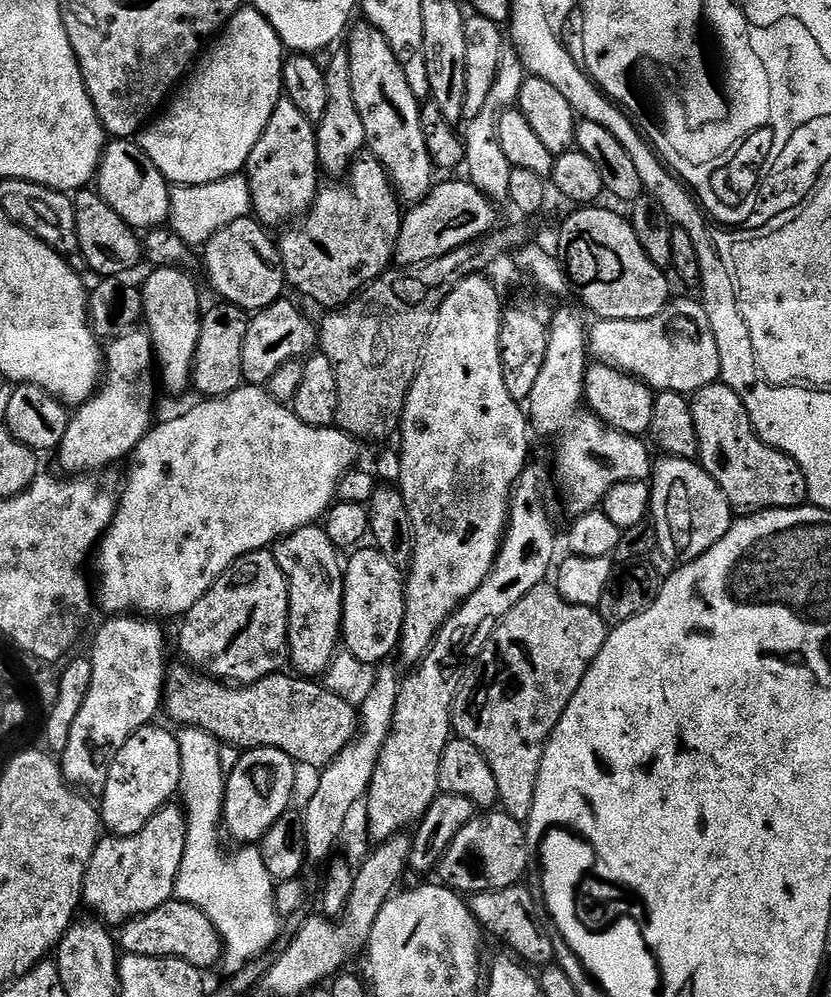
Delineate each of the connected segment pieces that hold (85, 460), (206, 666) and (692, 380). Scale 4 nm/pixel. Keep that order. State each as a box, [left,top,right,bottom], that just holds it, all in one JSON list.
[[58,330,154,473],[176,550,288,682],[586,299,720,393]]

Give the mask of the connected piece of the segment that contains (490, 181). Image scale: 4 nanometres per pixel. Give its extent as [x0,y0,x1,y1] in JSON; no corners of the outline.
[462,44,526,201]

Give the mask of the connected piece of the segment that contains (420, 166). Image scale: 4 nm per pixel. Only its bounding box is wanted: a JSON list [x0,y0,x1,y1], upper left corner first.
[346,22,434,202]

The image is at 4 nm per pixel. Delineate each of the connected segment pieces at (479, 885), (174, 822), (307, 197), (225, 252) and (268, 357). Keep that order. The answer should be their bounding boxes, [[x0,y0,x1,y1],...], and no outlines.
[[439,810,530,894],[82,807,182,920],[246,100,318,225],[202,217,279,310],[239,300,318,378]]

